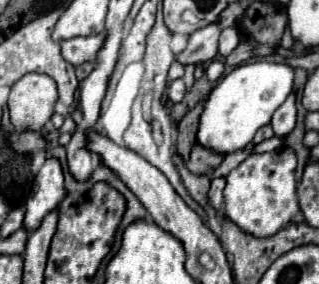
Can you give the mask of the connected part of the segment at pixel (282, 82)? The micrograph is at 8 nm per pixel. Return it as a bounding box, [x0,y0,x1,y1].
[197,60,295,154]

